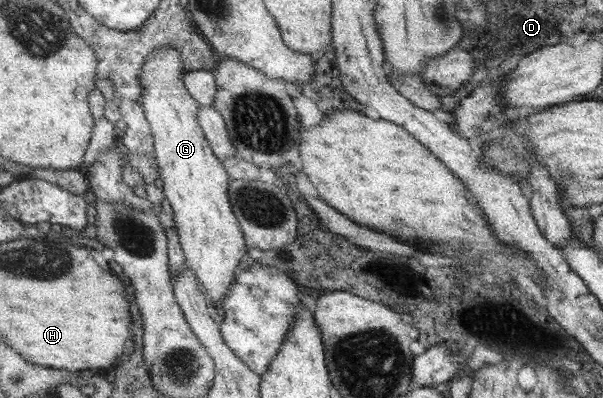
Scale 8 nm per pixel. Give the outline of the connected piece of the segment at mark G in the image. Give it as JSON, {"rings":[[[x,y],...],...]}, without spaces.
{"rings":[[[165,46],[159,52],[149,56],[140,75],[143,95],[139,102],[152,127],[155,138],[154,150],[164,183],[163,195],[173,207],[175,222],[180,233],[180,242],[187,262],[191,264],[193,271],[196,271],[200,285],[207,291],[207,297],[221,305],[222,301],[226,300],[224,297],[231,293],[231,289],[236,284],[239,263],[247,255],[248,240],[234,213],[232,198],[229,195],[229,185],[233,180],[225,171],[226,167],[222,161],[216,157],[210,141],[205,135],[205,130],[200,124],[198,113],[202,105],[186,86],[184,77],[187,71],[182,59],[182,53],[175,46]]]}

